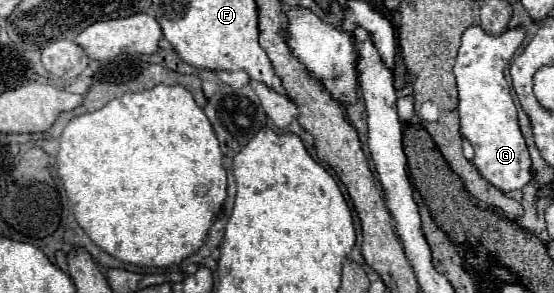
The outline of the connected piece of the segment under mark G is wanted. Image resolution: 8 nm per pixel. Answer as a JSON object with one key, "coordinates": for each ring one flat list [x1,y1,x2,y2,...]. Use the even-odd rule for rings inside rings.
{"coordinates":[[470,26,462,34,462,44,454,64,458,86,458,114,460,134,472,144,478,172,502,192,520,190,532,180,532,160,518,124,518,110,514,106,510,86,504,78,504,68,524,42,526,30,522,26,510,28,500,36,486,34,480,26]]}

